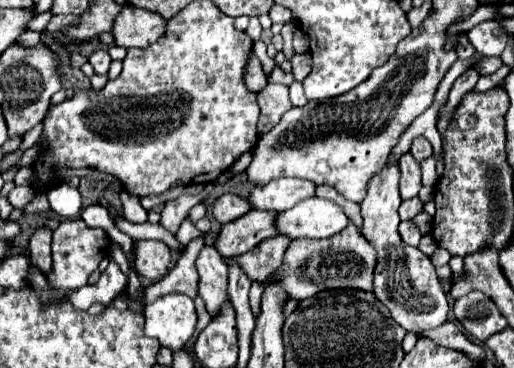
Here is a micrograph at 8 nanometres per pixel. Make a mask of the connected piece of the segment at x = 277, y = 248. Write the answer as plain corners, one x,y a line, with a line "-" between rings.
281,234
275,238
263,240
253,250
249,250
241,256
227,258
225,262
229,266
233,266
233,264
241,266
243,272
247,274
247,278
263,282
263,280
267,280
267,276
271,276
275,272
275,268
279,268
283,264
283,254
289,248
289,242
291,242
291,238

